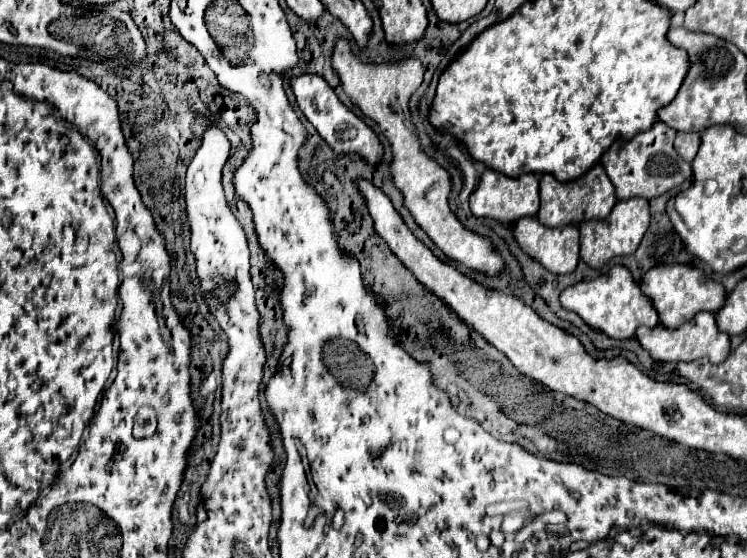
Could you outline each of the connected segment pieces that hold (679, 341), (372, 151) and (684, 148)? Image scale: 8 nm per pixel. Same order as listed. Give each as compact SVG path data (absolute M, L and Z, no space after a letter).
M701 311L691 321L681 325L679 329L667 329L663 325L655 327L639 327L637 341L655 361L695 361L699 357L707 357L713 365L719 365L723 357L729 355L729 335L717 329L715 315Z
M303 73L299 77L291 79L291 89L297 97L297 105L303 111L303 115L307 117L307 121L317 129L317 133L331 145L331 149L335 153L355 153L361 155L369 165L375 165L381 155L381 143L379 137L375 135L375 131L363 121L359 119L335 93L335 89L331 85L327 85L327 81L321 75L309 75Z
M677 133L677 137L675 137L675 151L687 163L691 163L695 159L699 145L701 145L699 133Z

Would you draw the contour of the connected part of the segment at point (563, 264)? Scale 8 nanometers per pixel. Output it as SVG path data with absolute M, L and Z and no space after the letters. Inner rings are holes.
M521 217L513 225L513 237L519 243L519 247L533 259L539 261L547 271L565 275L573 273L579 261L579 229L575 225L563 225L563 227L545 227L535 217Z

